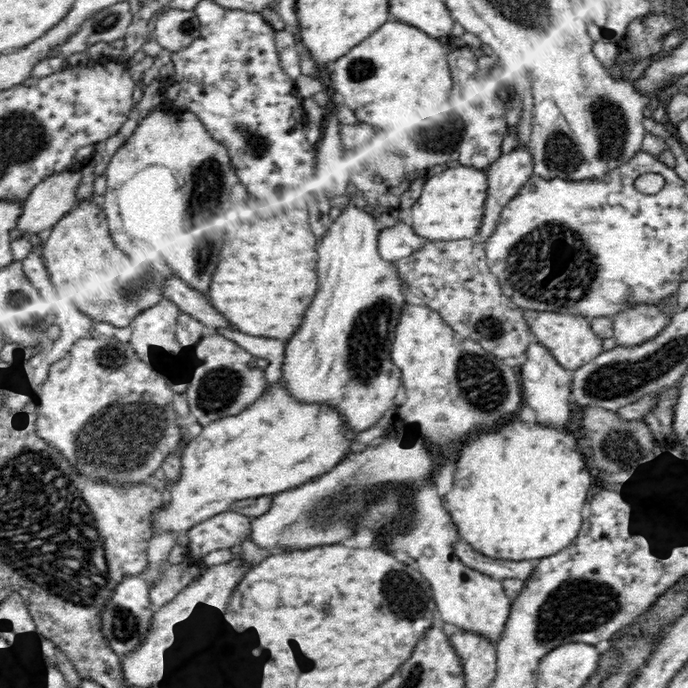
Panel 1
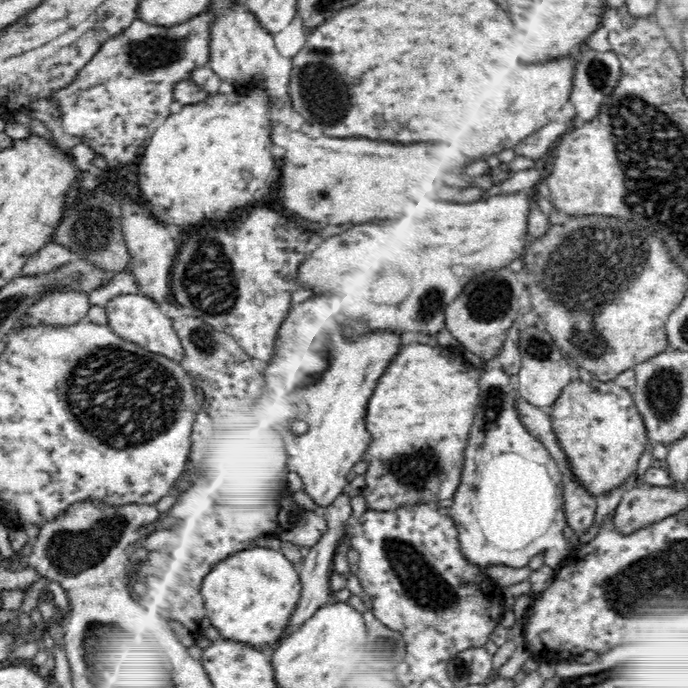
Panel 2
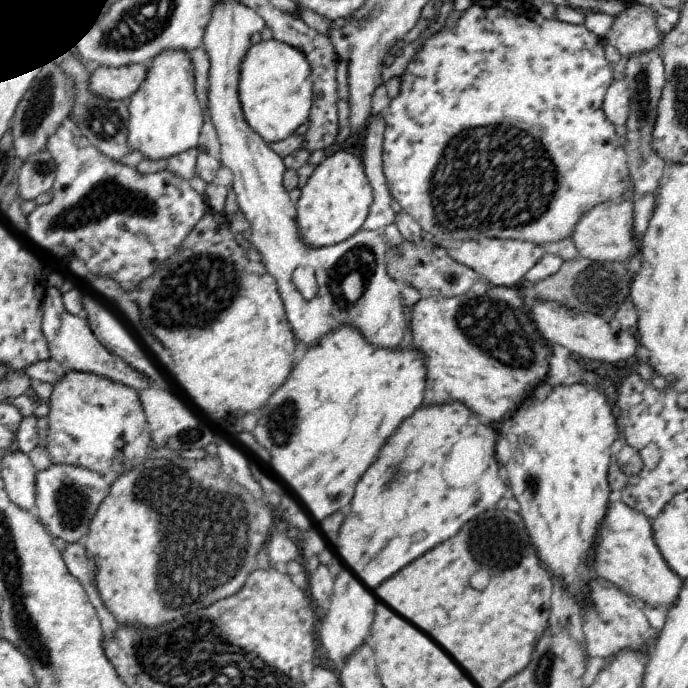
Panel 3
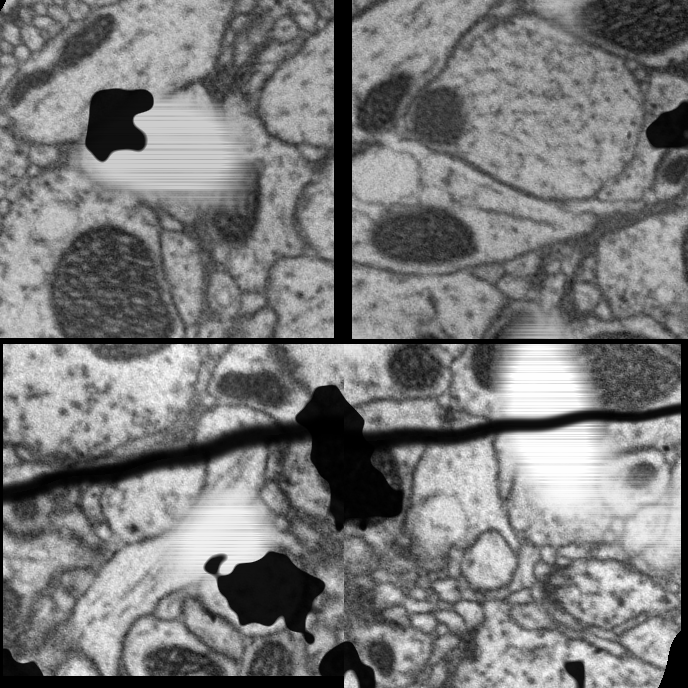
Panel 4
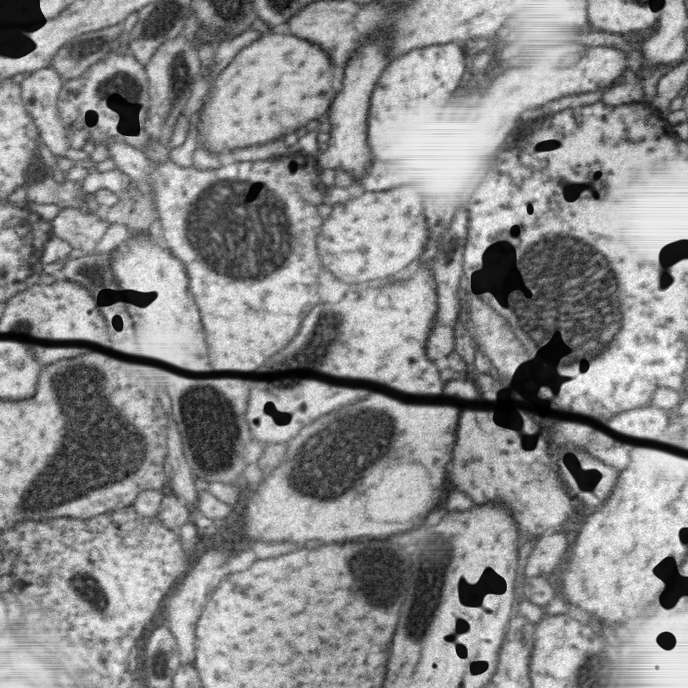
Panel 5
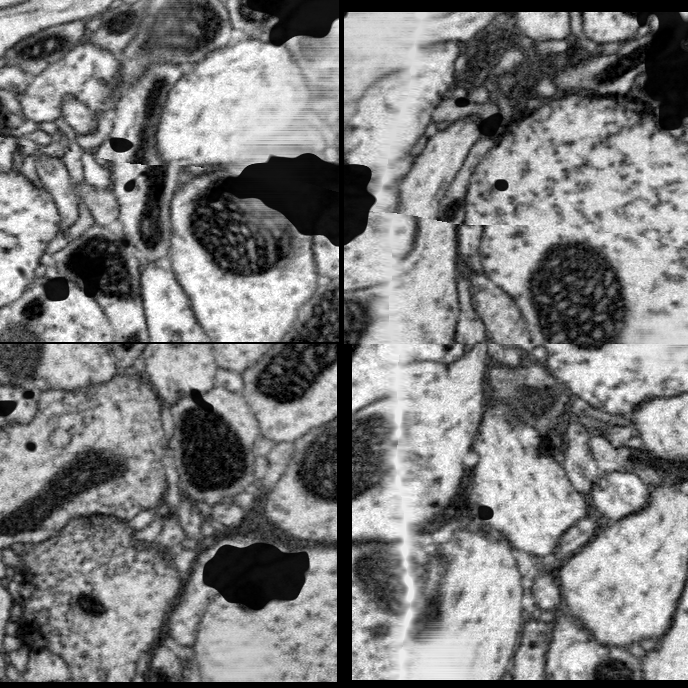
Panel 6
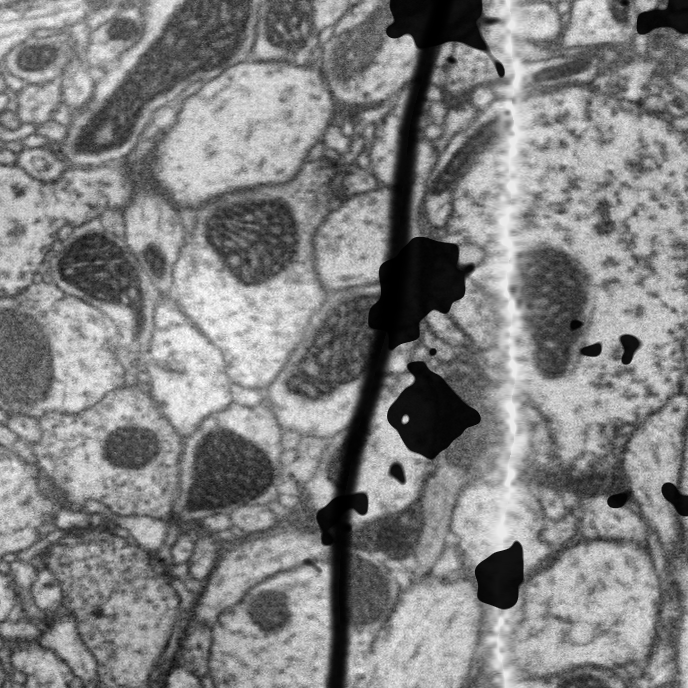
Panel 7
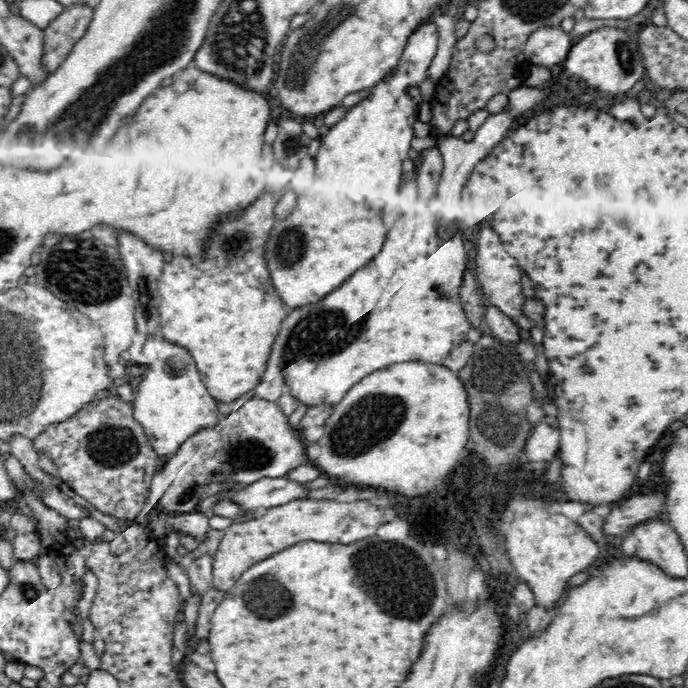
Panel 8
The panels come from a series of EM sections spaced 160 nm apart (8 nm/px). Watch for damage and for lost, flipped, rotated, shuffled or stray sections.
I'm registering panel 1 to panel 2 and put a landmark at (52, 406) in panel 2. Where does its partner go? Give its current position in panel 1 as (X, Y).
(629, 247)

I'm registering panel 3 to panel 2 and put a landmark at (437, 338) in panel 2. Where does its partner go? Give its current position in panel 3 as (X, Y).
(259, 412)

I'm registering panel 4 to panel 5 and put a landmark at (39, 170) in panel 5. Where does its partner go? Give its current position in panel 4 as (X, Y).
(506, 642)

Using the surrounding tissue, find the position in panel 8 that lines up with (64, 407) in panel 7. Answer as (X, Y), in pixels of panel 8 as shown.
(52, 409)

